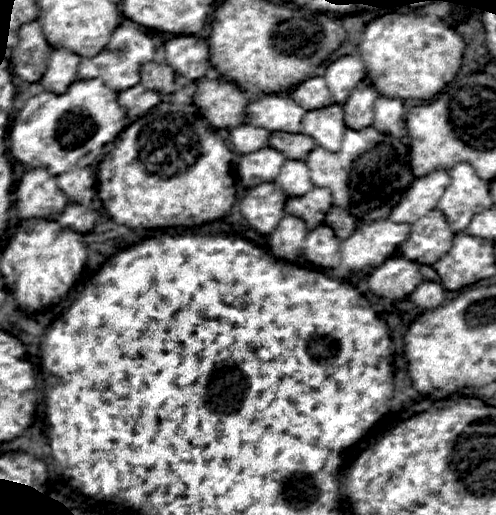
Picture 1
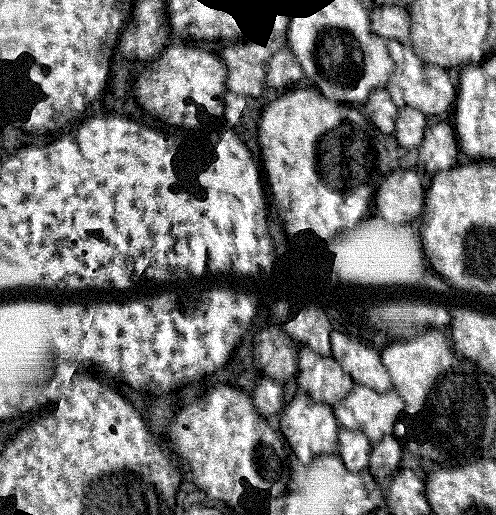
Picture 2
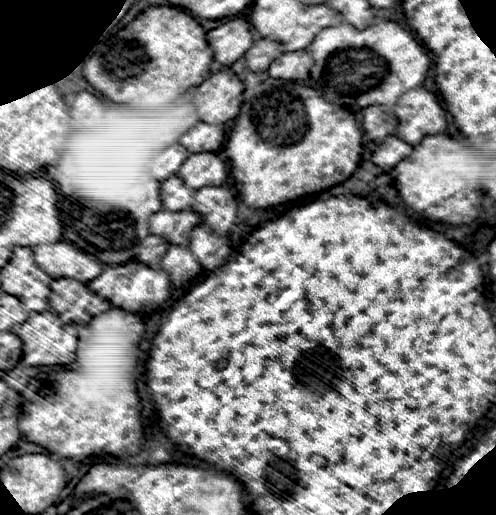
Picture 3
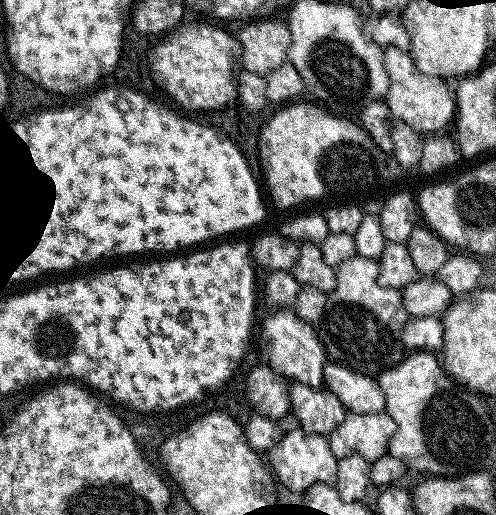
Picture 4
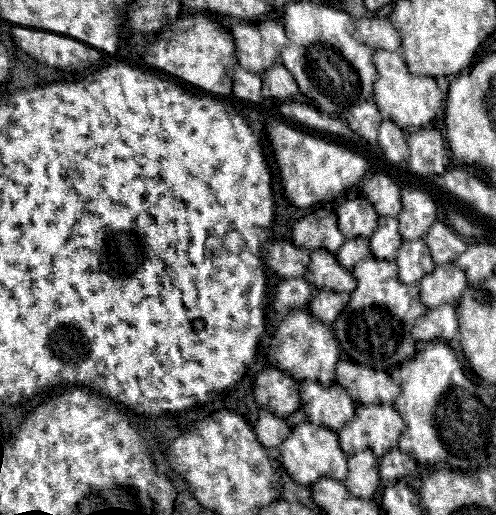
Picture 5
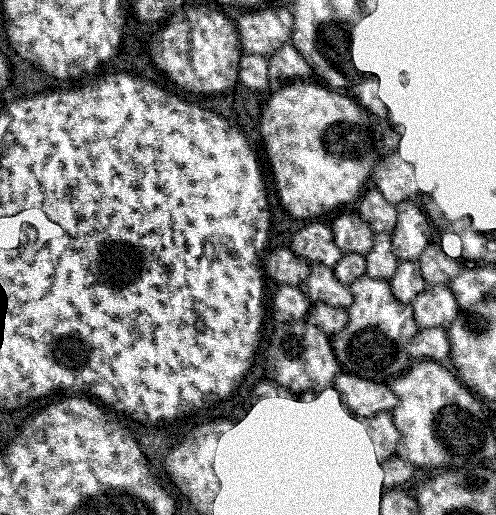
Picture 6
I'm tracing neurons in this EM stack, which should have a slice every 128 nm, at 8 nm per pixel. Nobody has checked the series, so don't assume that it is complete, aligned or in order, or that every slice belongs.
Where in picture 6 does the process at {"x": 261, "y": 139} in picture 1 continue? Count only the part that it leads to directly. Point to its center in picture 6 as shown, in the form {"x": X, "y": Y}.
{"x": 382, "y": 216}

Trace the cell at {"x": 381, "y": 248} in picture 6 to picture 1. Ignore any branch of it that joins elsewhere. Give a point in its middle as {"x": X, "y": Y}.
{"x": 296, "y": 146}

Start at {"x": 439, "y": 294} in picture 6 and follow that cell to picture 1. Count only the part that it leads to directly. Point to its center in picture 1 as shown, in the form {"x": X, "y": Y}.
{"x": 358, "y": 112}

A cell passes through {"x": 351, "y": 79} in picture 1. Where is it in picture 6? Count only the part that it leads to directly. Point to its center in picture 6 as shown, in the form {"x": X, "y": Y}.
{"x": 469, "y": 287}

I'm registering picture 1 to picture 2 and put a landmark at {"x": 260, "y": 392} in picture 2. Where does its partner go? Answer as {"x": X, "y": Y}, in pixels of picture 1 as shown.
{"x": 422, "y": 299}

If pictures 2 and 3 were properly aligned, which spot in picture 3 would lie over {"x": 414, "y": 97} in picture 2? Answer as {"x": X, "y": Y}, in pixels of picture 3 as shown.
{"x": 282, "y": 34}

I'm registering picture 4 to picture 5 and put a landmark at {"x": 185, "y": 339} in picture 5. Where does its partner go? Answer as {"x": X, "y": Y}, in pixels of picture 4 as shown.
{"x": 179, "y": 329}

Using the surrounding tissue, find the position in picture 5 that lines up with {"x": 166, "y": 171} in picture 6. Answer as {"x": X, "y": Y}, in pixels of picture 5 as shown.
{"x": 171, "y": 157}

